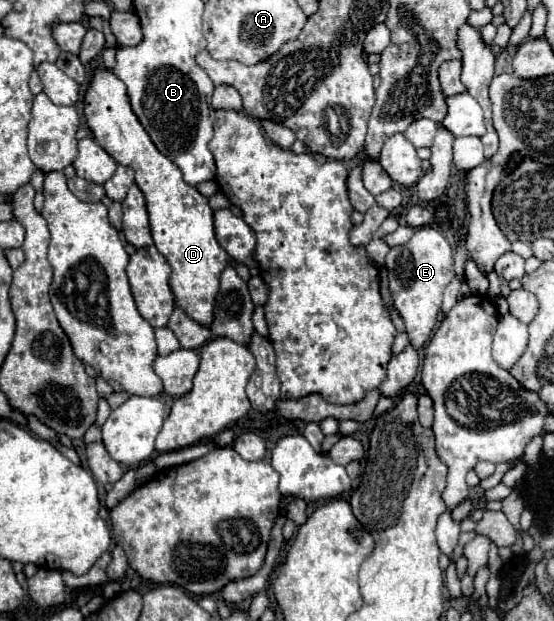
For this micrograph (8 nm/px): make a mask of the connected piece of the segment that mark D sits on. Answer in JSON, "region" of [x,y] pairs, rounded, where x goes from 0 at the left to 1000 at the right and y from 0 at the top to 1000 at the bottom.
{"region":[[[175,111],[153,150],[153,188],[171,217],[171,227],[218,266],[244,275],[244,295],[265,324],[273,378],[283,404],[309,427],[305,459],[316,475],[316,491],[352,520],[377,527],[384,520],[384,488],[395,469],[395,443],[413,424],[410,404],[392,391],[384,372],[384,340],[374,320],[330,291],[316,262],[309,262],[276,233],[244,182],[236,179],[226,134],[193,111]]]}

